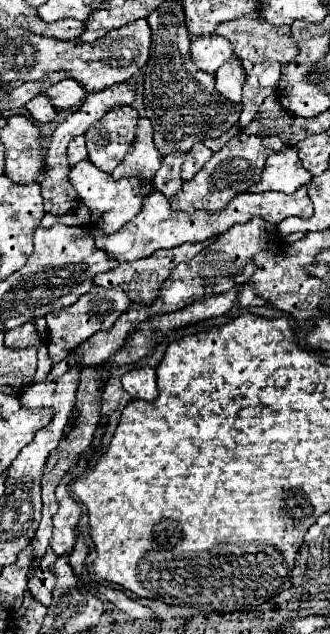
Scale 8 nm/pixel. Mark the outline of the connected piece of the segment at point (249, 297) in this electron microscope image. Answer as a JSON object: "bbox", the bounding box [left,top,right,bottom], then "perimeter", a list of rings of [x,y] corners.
{"bbox":[238,283,268,307],"perimeter":[[[244,283],[242,289],[238,291],[238,299],[242,307],[250,307],[250,305],[268,305],[268,301],[262,301],[262,297],[256,295],[254,283]]]}

